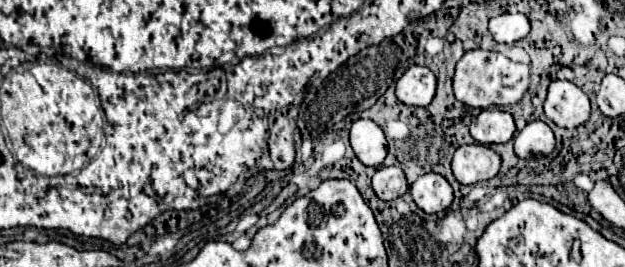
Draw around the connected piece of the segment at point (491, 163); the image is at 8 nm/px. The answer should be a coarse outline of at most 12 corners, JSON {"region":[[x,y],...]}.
{"region":[[485,144],[459,146],[451,166],[459,184],[489,180],[501,156]]}

